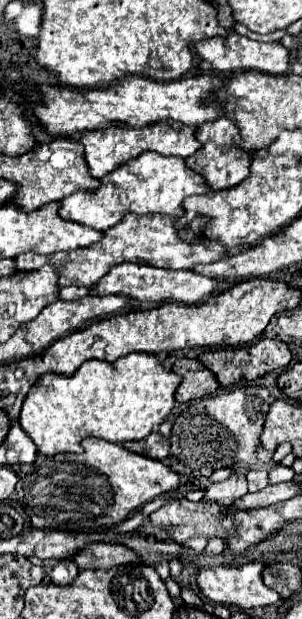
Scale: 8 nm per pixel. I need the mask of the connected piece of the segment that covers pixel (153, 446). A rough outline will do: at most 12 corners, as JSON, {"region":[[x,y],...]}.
{"region":[[160,432],[122,446],[154,460],[170,456],[170,444]]}

